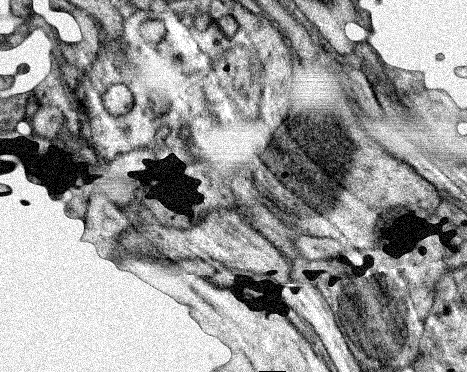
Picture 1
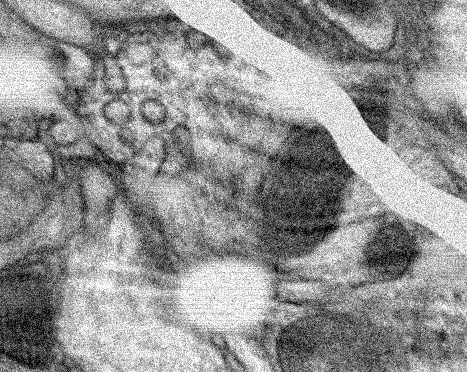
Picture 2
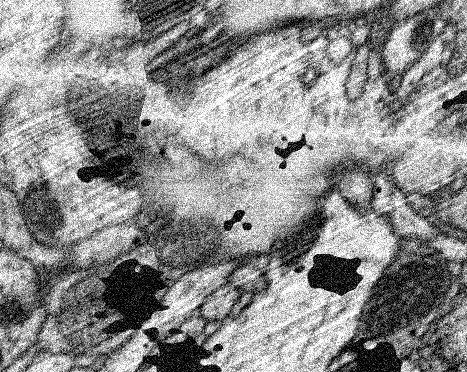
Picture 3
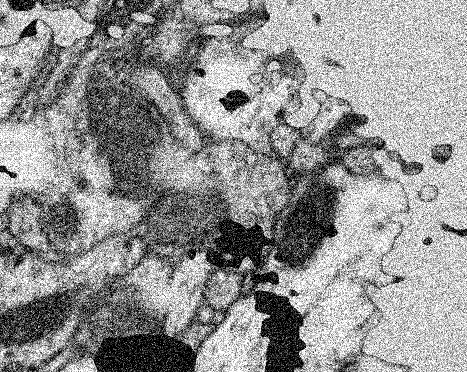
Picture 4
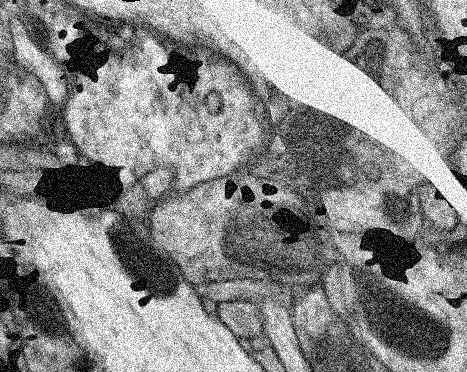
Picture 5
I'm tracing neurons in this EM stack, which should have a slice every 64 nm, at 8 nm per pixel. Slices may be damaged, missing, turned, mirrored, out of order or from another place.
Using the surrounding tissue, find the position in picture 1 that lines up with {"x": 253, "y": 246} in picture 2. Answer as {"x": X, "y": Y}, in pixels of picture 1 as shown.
{"x": 265, "y": 206}

